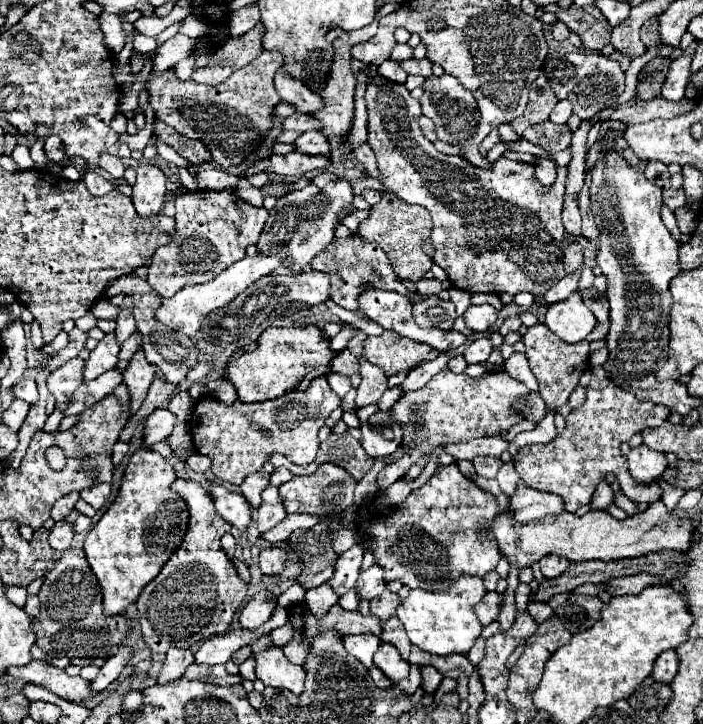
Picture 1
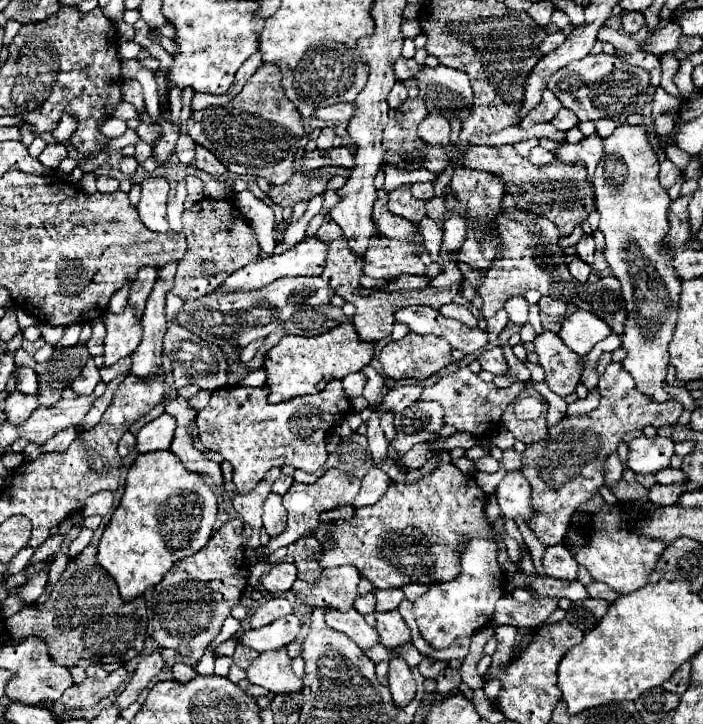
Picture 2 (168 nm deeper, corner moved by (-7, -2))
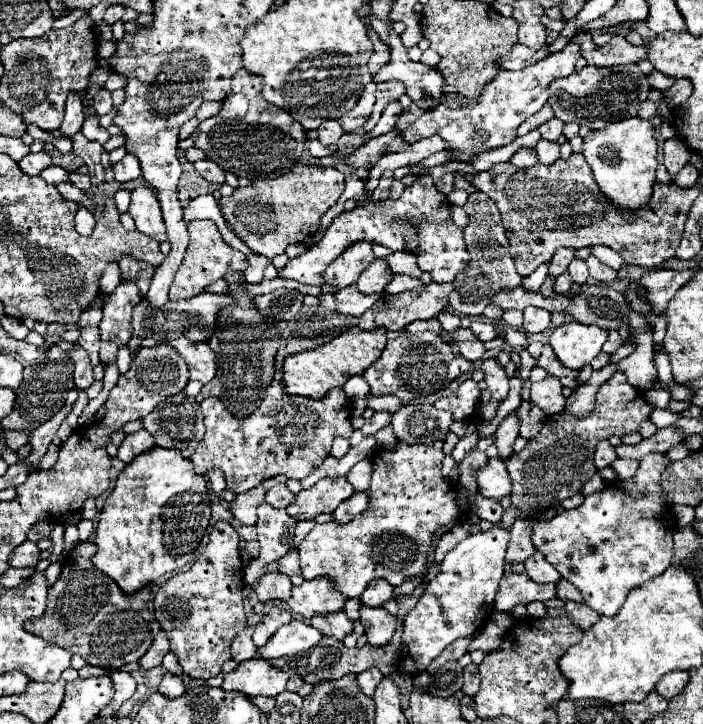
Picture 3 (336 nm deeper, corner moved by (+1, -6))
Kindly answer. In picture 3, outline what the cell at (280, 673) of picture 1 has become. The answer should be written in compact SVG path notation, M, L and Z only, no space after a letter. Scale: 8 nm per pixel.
M250 659L240 663L224 677L224 691L240 691L244 695L276 697L288 685L288 673L272 667L264 659Z

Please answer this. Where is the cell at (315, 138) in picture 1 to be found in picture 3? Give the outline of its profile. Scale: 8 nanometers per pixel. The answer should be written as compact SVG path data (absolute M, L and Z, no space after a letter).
M326 119L320 127L318 127L318 141L322 143L322 145L334 145L340 137L342 137L342 127L340 127L340 123L336 121L336 119Z

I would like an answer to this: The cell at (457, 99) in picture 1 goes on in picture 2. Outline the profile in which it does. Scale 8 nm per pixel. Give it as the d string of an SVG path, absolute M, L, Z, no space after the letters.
M422 65L422 71L416 73L414 79L418 81L420 97L426 101L426 107L430 113L444 115L448 121L454 121L454 119L464 121L468 117L468 113L472 113L472 87L470 87L470 79L464 71L450 69L444 65L436 65L436 67Z

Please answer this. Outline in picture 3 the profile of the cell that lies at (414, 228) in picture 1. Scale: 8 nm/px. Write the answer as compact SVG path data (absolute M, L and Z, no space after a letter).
M374 259L362 273L358 279L358 289L362 293L382 293L384 287L392 281L394 273L390 271L388 263L384 263L384 259Z

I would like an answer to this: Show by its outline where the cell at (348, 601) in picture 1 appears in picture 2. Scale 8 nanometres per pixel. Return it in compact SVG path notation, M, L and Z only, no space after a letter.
M350 609L344 613L328 611L324 615L324 621L330 629L348 635L362 649L378 645L378 633L364 621L364 617L356 609Z

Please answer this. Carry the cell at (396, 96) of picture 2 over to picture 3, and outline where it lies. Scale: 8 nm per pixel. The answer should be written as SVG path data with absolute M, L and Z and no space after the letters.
M392 101L392 103L388 103L386 109L382 111L382 115L380 115L378 125L376 125L368 135L370 135L370 137L378 137L378 135L384 135L384 133L392 131L394 125L396 125L396 121L398 121L398 117L400 117L400 113L402 113L400 101Z

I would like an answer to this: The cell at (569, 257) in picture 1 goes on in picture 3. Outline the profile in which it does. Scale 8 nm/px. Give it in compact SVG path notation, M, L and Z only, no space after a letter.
M564 271L562 275L556 277L556 281L554 281L554 291L556 291L556 293L568 293L568 291L572 289L572 285L574 285L574 283L572 283L572 277Z

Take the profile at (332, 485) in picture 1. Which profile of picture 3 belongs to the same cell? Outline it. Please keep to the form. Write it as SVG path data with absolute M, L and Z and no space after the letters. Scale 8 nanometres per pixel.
M316 483L312 489L300 491L286 511L298 521L314 519L318 513L332 513L352 493L350 483Z

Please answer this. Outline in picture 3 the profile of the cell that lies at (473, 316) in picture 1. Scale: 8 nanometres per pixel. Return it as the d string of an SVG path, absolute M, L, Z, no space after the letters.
M472 319L470 329L478 335L480 341L490 341L494 337L498 337L498 329L494 321L484 321L484 319Z

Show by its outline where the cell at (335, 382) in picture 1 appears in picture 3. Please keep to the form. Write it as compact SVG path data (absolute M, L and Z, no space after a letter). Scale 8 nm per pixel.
M352 377L352 379L348 379L342 389L344 389L344 393L348 395L350 401L354 401L354 399L358 399L358 397L364 397L364 395L370 391L368 383L366 383L362 377Z

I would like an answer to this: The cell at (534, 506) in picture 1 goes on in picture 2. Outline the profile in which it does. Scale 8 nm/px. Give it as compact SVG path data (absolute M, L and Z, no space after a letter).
M510 471L496 487L496 499L502 513L510 519L522 517L528 521L532 517L532 501L530 501L530 483L524 479L520 471Z

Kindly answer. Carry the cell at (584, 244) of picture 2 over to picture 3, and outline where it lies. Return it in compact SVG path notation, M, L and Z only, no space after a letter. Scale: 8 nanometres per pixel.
M576 257L576 259L570 261L570 265L568 265L568 273L572 275L572 279L574 279L576 283L586 283L586 279L588 279L586 261L580 259L580 257Z

